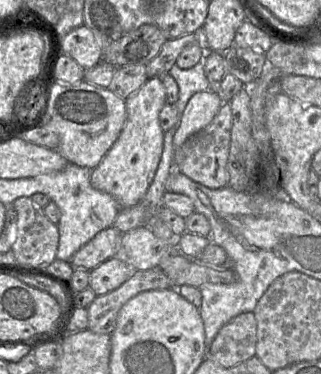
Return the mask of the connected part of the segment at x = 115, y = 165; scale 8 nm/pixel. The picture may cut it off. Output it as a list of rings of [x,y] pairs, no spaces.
[[[160,77],[149,78],[125,99],[126,122],[120,136],[99,165],[91,170],[91,186],[111,195],[120,208],[137,205],[155,176],[164,143],[164,131],[159,123],[159,113],[165,104],[166,91]]]

